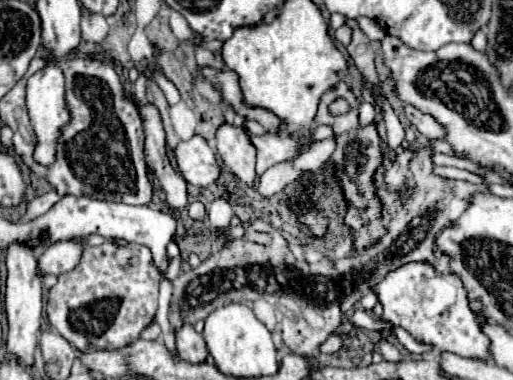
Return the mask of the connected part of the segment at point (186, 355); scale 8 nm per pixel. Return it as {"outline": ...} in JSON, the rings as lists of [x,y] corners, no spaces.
{"outline":[[[184,325],[178,333],[176,333],[176,347],[178,347],[178,355],[182,361],[188,363],[204,363],[208,357],[208,349],[204,343],[204,337],[200,333],[194,331],[192,325]]]}

